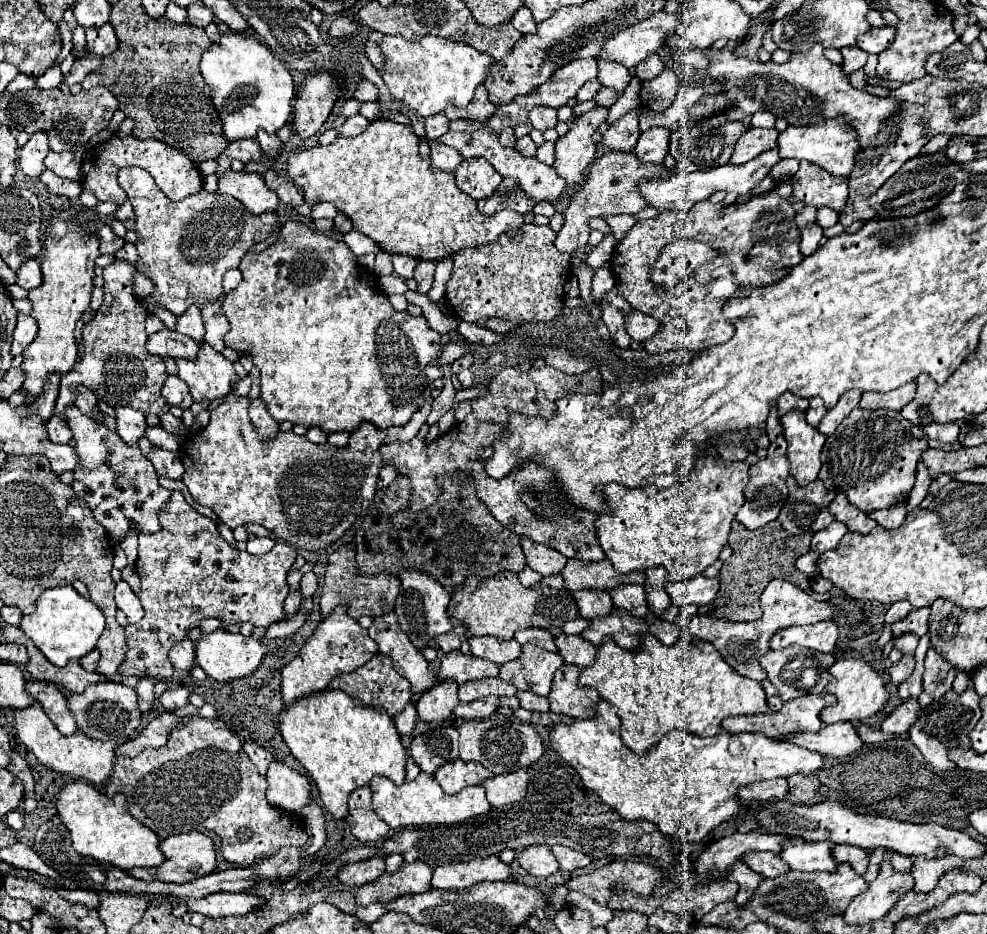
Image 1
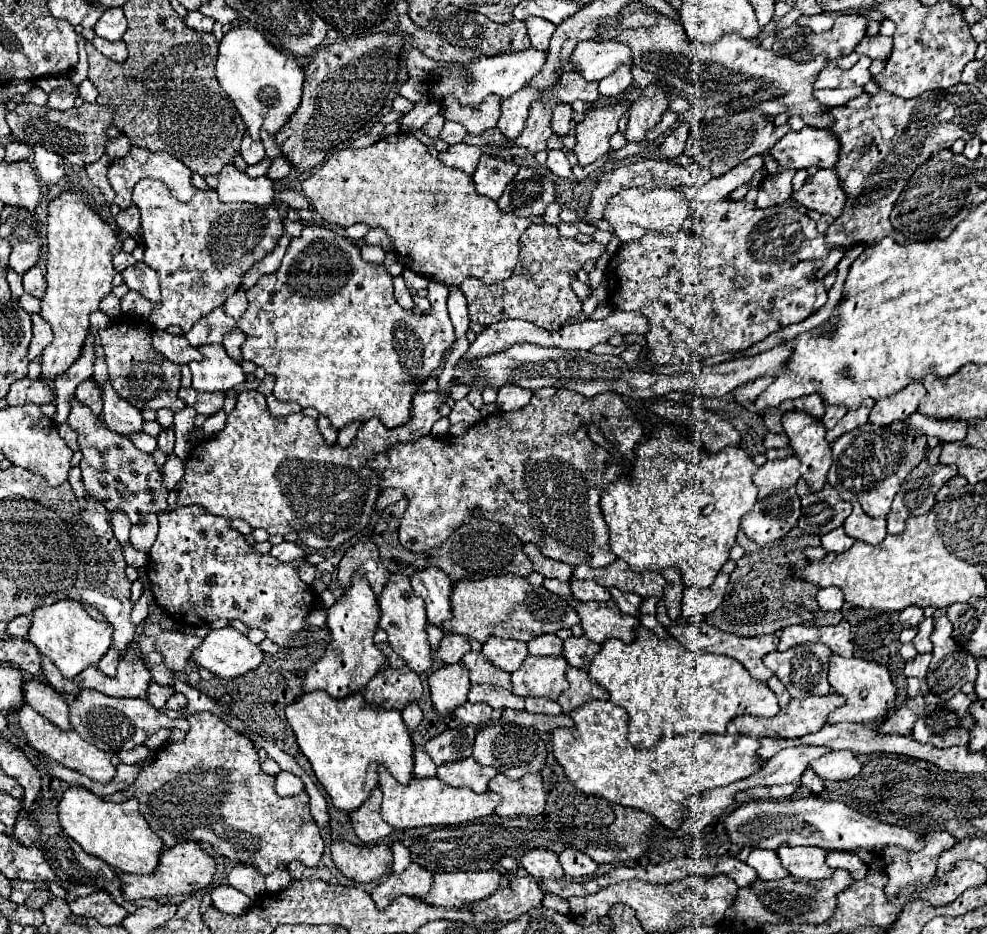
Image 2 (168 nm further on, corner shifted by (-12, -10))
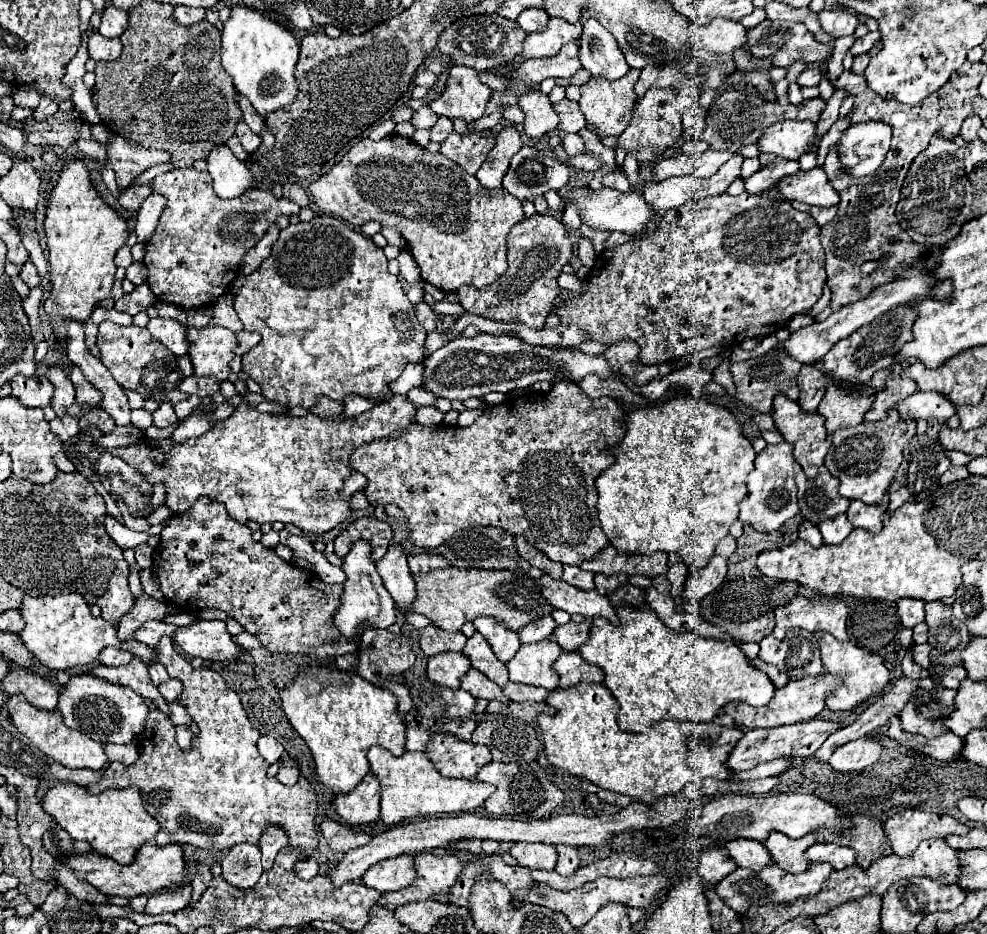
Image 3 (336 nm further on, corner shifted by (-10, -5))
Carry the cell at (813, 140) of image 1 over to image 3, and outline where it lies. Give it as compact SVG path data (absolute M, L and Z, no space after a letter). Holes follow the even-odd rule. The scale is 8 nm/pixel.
M780 120L758 138L760 152L772 152L786 160L798 160L814 144L816 124L810 120Z

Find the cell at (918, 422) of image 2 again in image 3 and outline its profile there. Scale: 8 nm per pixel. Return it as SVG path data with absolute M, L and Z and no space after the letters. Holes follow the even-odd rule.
M914 392L912 396L900 400L896 404L902 420L928 420L936 418L938 422L946 422L954 412L954 404L940 396L940 392Z

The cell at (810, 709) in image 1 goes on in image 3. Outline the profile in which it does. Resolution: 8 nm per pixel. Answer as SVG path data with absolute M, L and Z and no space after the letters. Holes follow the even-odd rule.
M824 672L820 676L806 676L800 680L788 680L782 688L776 688L776 694L770 700L770 704L766 704L762 708L754 708L754 706L744 704L744 702L730 702L722 710L726 714L730 714L736 722L736 726L740 726L740 728L772 728L772 726L796 724L796 722L812 720L814 716L818 716L826 706L824 704L826 694L830 690L834 690L838 684L840 684L840 678L832 676L828 672Z

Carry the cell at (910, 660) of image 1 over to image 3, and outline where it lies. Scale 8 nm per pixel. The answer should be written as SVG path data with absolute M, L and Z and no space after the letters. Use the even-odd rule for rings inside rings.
M918 644L914 646L914 660L916 664L920 664L922 668L928 668L930 666L930 644Z

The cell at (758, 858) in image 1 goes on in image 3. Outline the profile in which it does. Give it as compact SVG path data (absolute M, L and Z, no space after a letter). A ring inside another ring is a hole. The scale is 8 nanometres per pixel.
M746 838L730 840L730 842L726 842L726 850L732 856L732 860L742 868L760 870L768 862L772 862L772 858L768 856L764 844L758 842L758 840L746 840Z

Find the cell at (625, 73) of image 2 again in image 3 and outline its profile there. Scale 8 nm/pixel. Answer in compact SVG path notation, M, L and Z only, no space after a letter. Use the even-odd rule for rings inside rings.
M596 18L584 22L584 32L580 36L580 62L592 76L604 76L608 80L620 78L630 70L616 38Z

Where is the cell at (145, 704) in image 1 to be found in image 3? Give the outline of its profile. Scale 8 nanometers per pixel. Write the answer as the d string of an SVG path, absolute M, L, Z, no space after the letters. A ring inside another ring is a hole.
M152 662L152 664L148 666L148 670L150 670L150 678L152 678L152 682L154 682L156 686L170 678L170 676L168 676L168 672L166 672L166 668L164 668L160 662Z

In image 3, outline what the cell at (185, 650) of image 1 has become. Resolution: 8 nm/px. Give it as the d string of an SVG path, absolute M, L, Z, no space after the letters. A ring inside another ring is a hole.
M150 620L150 622L144 622L144 624L134 632L134 638L140 640L140 642L144 642L146 646L154 648L162 636L172 636L174 630L176 630L174 624Z

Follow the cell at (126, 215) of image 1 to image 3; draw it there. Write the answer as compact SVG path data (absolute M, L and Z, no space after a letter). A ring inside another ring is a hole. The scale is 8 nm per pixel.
M132 184L132 186L128 186L126 190L122 190L120 192L120 204L126 208L126 210L130 210L130 212L136 212L138 208L140 208L140 204L152 194L152 190L150 190L152 186L150 184Z

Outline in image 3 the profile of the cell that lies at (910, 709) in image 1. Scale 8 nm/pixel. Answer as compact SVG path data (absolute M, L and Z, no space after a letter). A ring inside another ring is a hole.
M906 676L898 678L896 684L884 692L882 696L878 696L878 700L866 708L866 712L862 716L858 716L858 720L846 728L840 728L840 732L834 732L822 746L820 750L814 754L820 762L826 762L834 748L848 742L848 740L854 740L854 738L860 738L860 736L866 736L868 732L884 726L890 722L890 716L898 714L904 704L908 702L908 698L912 696L912 692L918 688L918 680L910 680Z

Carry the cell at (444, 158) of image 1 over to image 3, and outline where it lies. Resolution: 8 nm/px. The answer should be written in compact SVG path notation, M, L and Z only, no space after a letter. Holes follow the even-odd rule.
M422 106L420 110L416 110L414 112L414 116L412 116L412 124L414 124L414 128L432 128L434 124L436 124L436 120L438 120L438 116L428 108L428 106Z

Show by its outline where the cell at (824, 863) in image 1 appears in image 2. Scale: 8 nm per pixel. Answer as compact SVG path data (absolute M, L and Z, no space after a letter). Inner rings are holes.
M782 845L778 857L782 865L798 879L828 879L834 869L826 865L826 849Z

